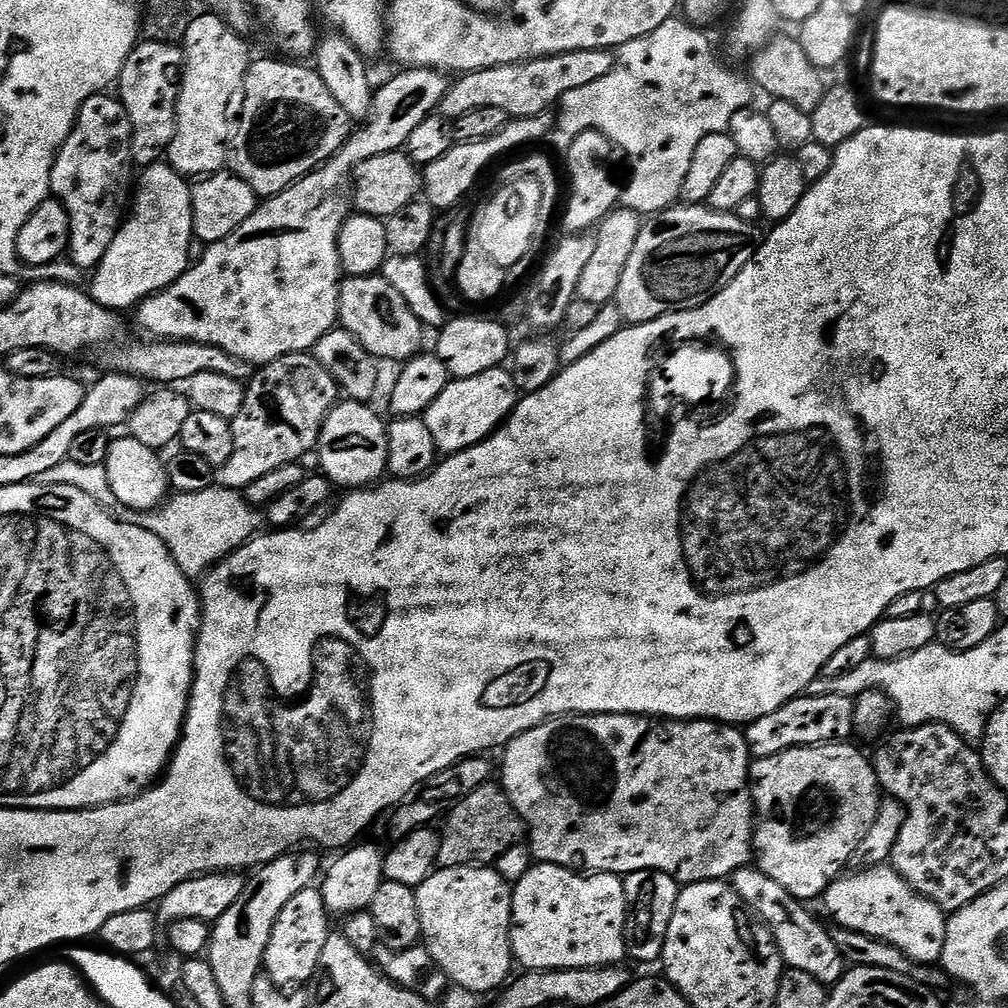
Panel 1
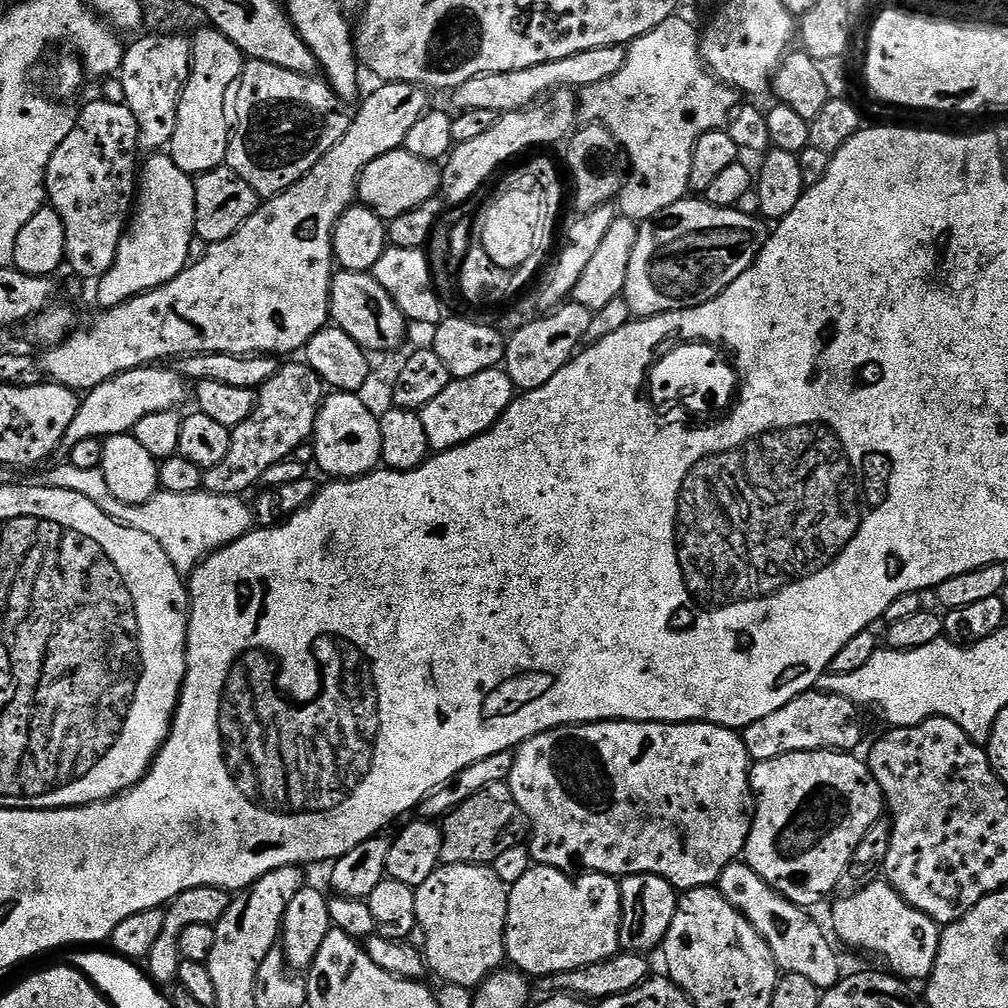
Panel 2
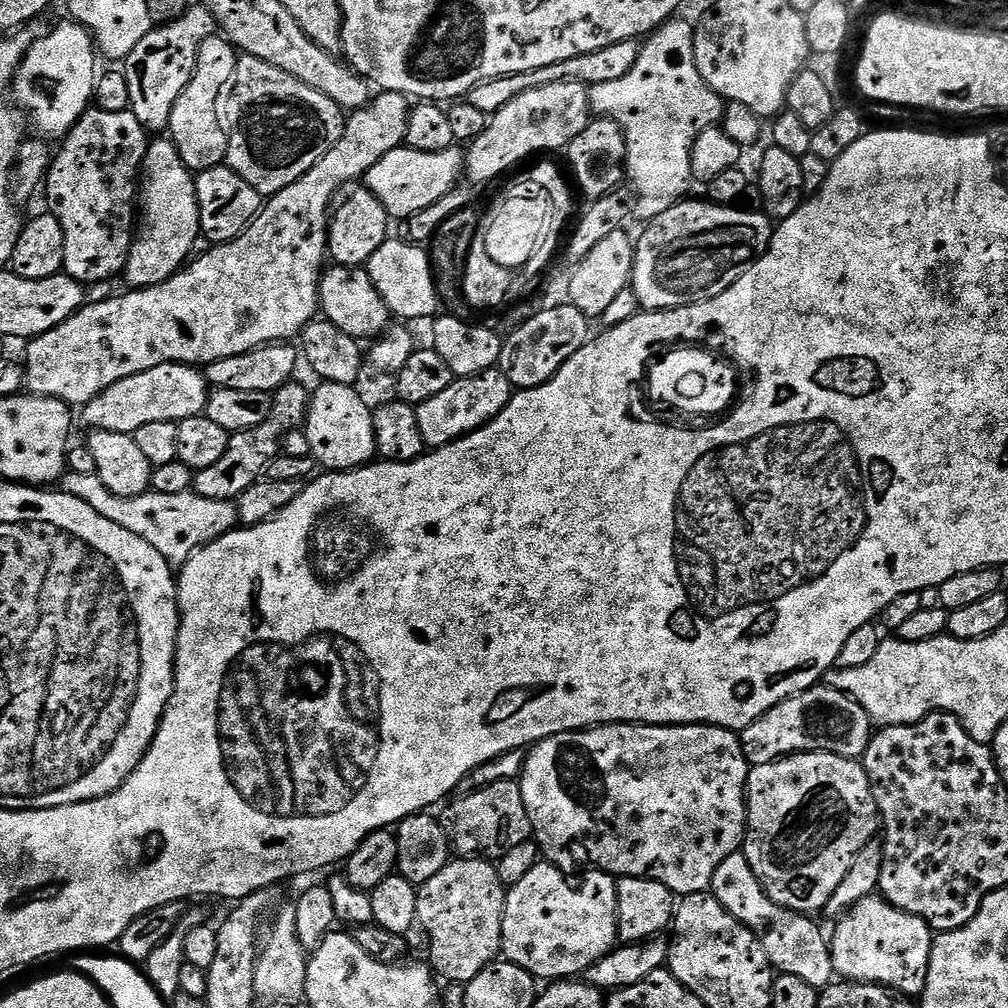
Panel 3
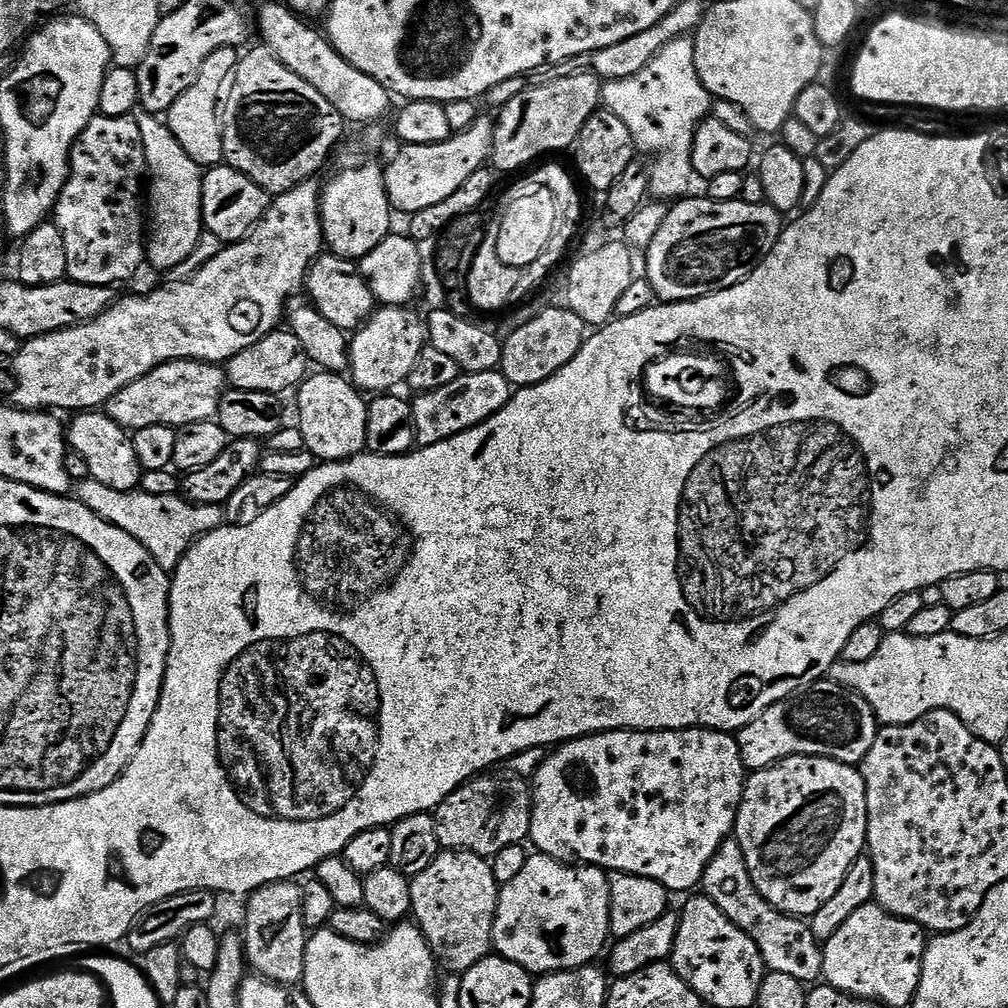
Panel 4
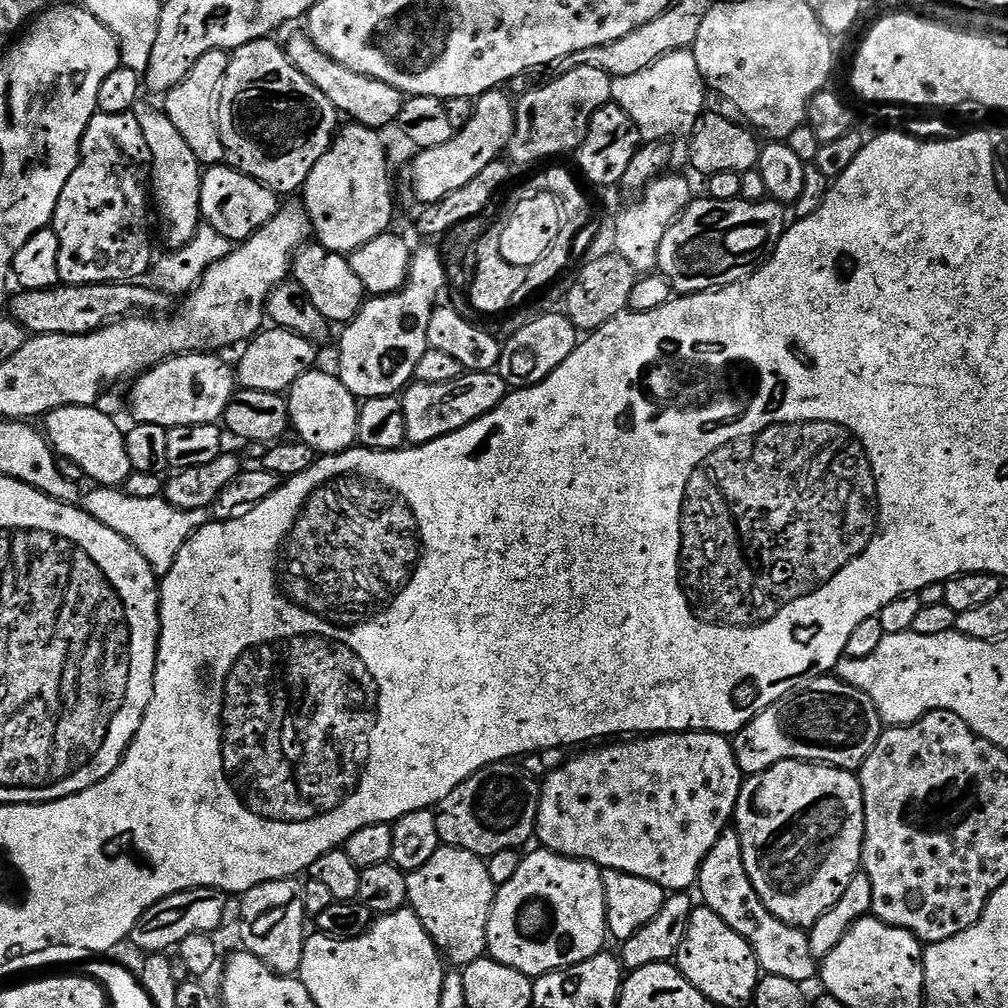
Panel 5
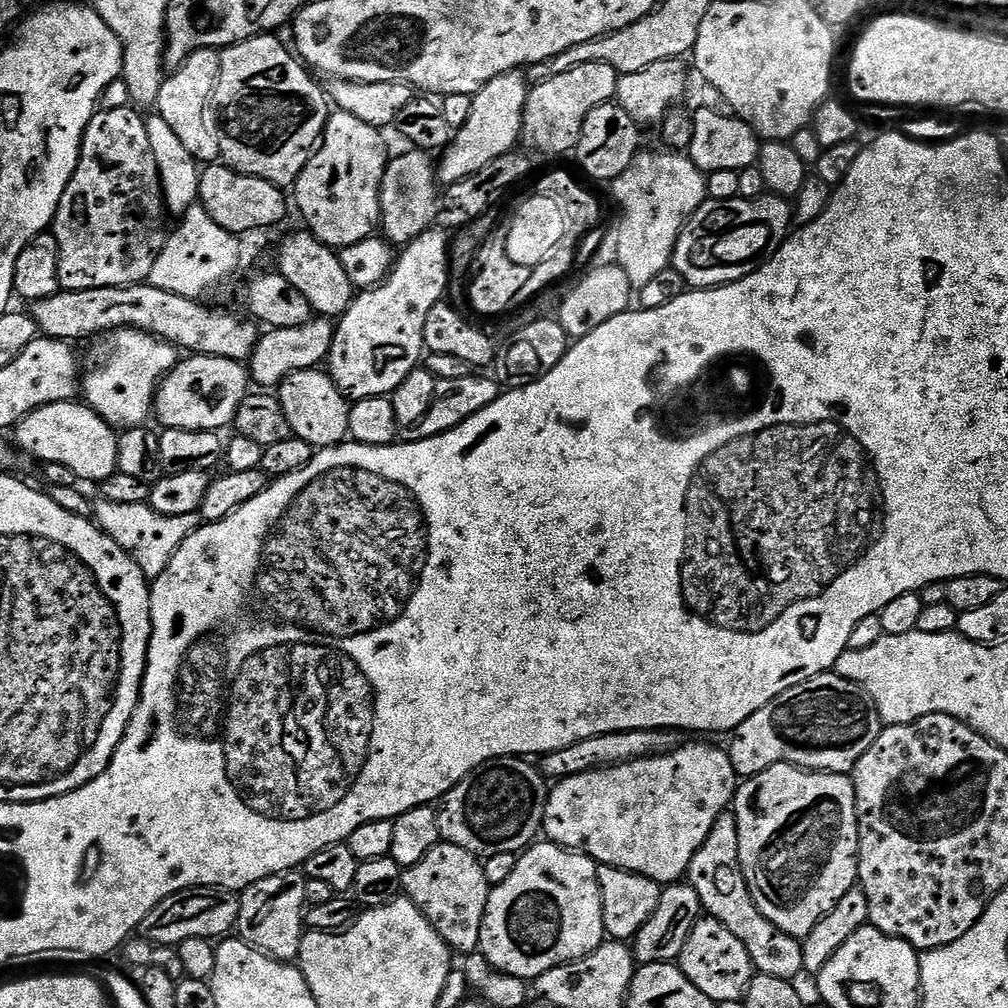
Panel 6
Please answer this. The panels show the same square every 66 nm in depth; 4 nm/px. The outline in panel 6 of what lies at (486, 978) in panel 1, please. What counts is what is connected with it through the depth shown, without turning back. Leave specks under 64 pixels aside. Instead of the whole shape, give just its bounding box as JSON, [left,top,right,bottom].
[400,842,490,954]

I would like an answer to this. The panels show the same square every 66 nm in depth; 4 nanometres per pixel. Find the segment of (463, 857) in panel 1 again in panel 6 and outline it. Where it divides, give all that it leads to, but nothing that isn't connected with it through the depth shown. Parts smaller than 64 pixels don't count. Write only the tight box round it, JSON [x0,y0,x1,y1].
[436,756,549,858]

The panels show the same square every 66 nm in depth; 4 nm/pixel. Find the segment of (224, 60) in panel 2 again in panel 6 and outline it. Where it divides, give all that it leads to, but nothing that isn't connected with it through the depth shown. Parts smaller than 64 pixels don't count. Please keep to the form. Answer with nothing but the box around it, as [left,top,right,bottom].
[155,48,220,165]

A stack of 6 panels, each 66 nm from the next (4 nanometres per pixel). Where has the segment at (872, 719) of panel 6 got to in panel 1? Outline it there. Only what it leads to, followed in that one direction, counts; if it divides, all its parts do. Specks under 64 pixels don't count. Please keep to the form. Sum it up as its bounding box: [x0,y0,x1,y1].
[743,694,855,760]

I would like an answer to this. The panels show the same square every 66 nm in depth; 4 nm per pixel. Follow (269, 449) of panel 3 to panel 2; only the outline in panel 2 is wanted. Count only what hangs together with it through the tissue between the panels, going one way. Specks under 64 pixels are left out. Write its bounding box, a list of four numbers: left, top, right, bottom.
[203,363,326,496]

